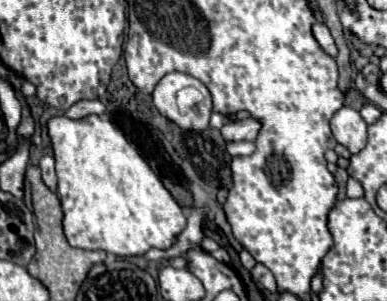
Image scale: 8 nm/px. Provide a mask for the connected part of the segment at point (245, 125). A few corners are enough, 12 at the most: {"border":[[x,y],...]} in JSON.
{"border":[[253,118],[227,122],[221,128],[225,142],[255,140],[259,122]]}

